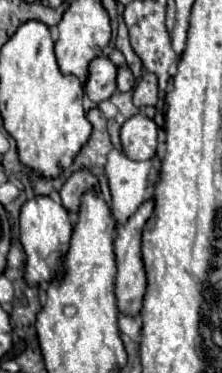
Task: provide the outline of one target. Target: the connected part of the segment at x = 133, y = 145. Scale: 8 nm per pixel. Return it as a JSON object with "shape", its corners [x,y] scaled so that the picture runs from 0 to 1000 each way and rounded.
{"shape":[[[599,308],[545,340],[545,389],[581,426],[662,432],[707,399],[707,335],[662,308]]]}

